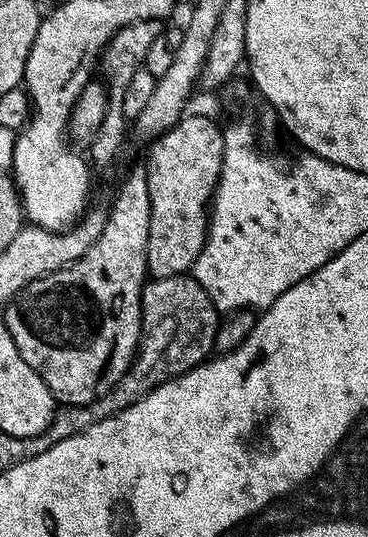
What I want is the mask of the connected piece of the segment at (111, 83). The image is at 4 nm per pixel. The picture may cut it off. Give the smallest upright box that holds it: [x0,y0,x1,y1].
[88,21,163,170]

